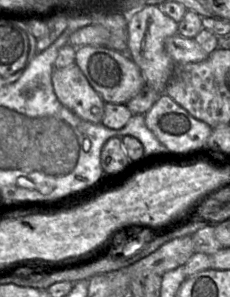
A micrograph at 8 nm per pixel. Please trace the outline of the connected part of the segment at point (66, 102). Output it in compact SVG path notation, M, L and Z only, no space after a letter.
M76 63L54 69L52 84L58 100L71 112L85 121L102 123L105 102Z

